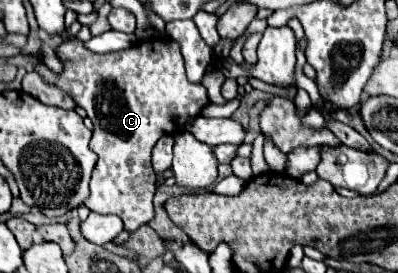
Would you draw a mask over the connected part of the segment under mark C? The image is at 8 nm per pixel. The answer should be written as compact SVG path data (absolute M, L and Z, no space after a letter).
M159 36L137 42L127 50L117 50L107 54L95 54L87 50L81 40L73 38L61 44L55 52L65 66L63 74L53 74L45 64L37 64L37 72L45 78L45 82L59 86L69 96L73 96L77 106L81 106L93 122L93 138L89 142L89 148L99 158L89 182L89 198L85 200L85 206L91 212L119 216L123 220L123 228L127 232L135 232L143 224L149 224L155 216L153 194L155 194L157 174L151 166L153 146L165 134L175 136L175 132L179 132L179 124L181 128L185 128L193 118L199 116L201 108L209 104L207 90L203 88L203 84L191 84L187 80L179 44L173 40L163 42Z

